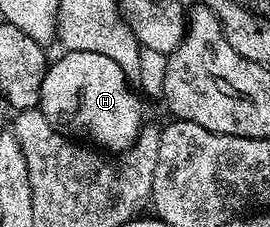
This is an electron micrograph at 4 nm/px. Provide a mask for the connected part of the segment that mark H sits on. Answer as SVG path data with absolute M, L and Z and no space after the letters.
M72 50L65 51L62 56L63 58L58 58L55 62L53 59L47 65L44 88L40 90L40 109L48 120L48 124L52 124L52 128L56 128L61 134L67 135L71 139L85 140L106 152L129 150L131 144L138 139L138 134L141 133L144 125L143 99L136 93L132 82L126 78L124 72L120 70L120 66L107 56L100 56L95 52Z

